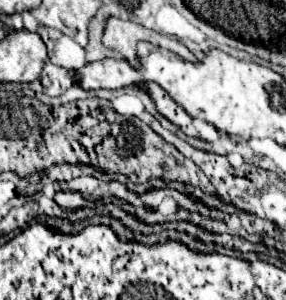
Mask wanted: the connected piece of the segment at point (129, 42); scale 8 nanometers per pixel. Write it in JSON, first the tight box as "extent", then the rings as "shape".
{"extent":[102,17,196,65],"shape":[[[120,17],[106,19],[102,43],[114,51],[120,51],[122,57],[126,57],[128,61],[134,61],[134,65],[138,65],[138,55],[136,55],[138,41],[150,41],[158,47],[170,49],[172,53],[180,55],[182,59],[196,61],[196,57],[180,41],[176,41],[172,37],[166,37],[166,35],[152,31],[152,29],[146,29],[146,27],[142,27],[134,21],[128,21],[128,19],[120,19]]]}

